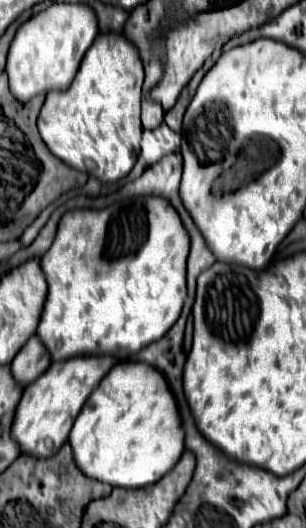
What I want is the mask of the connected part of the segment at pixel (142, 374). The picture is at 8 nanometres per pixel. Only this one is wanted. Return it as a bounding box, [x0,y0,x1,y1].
[68,361,184,487]

